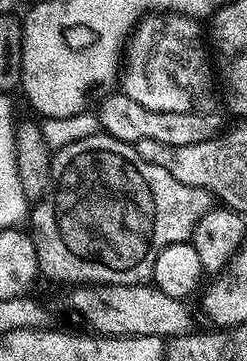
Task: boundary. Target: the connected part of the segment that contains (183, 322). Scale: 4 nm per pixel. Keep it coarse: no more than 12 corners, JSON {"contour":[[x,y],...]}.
{"contour":[[153,284],[79,285],[70,305],[104,337],[181,337],[185,300]]}

